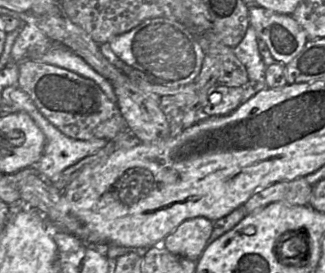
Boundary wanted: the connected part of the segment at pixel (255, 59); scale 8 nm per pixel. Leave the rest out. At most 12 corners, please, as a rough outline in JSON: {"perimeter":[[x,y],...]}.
{"perimeter":[[253,27],[233,51],[248,73],[242,103],[267,88]]}

